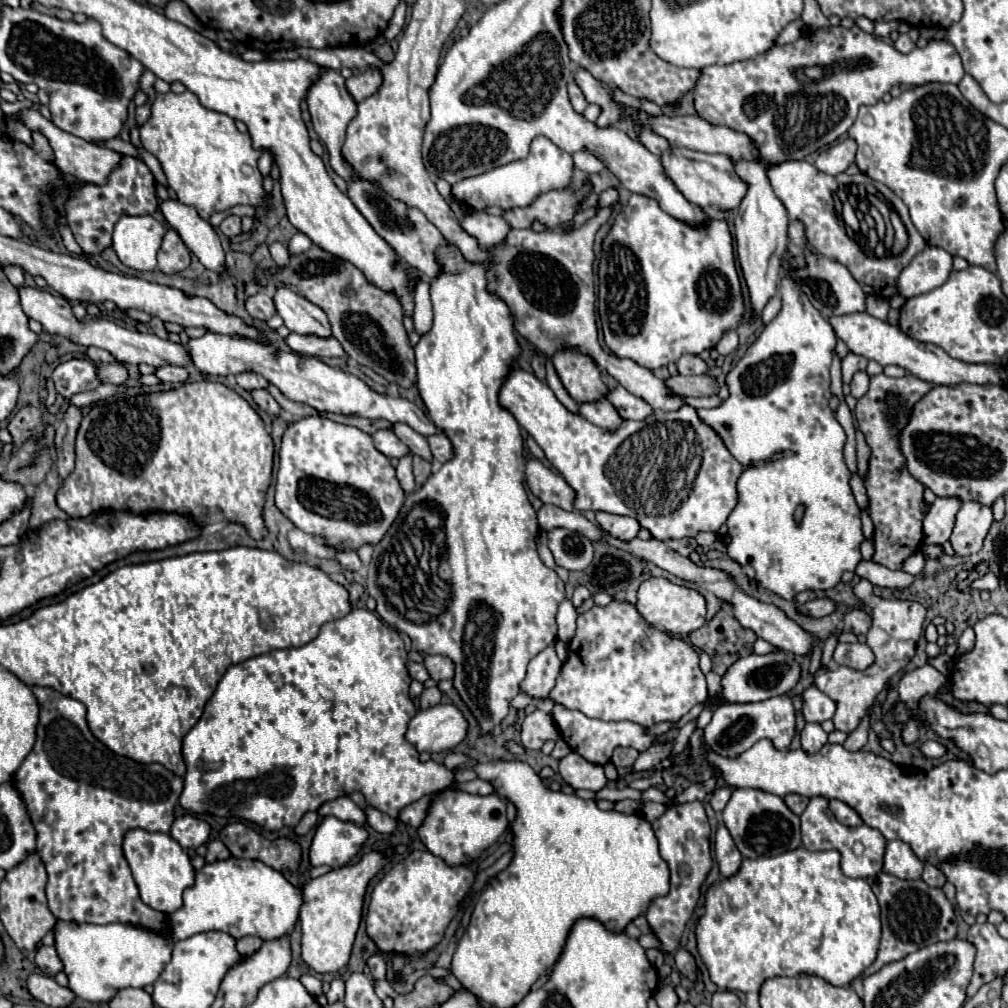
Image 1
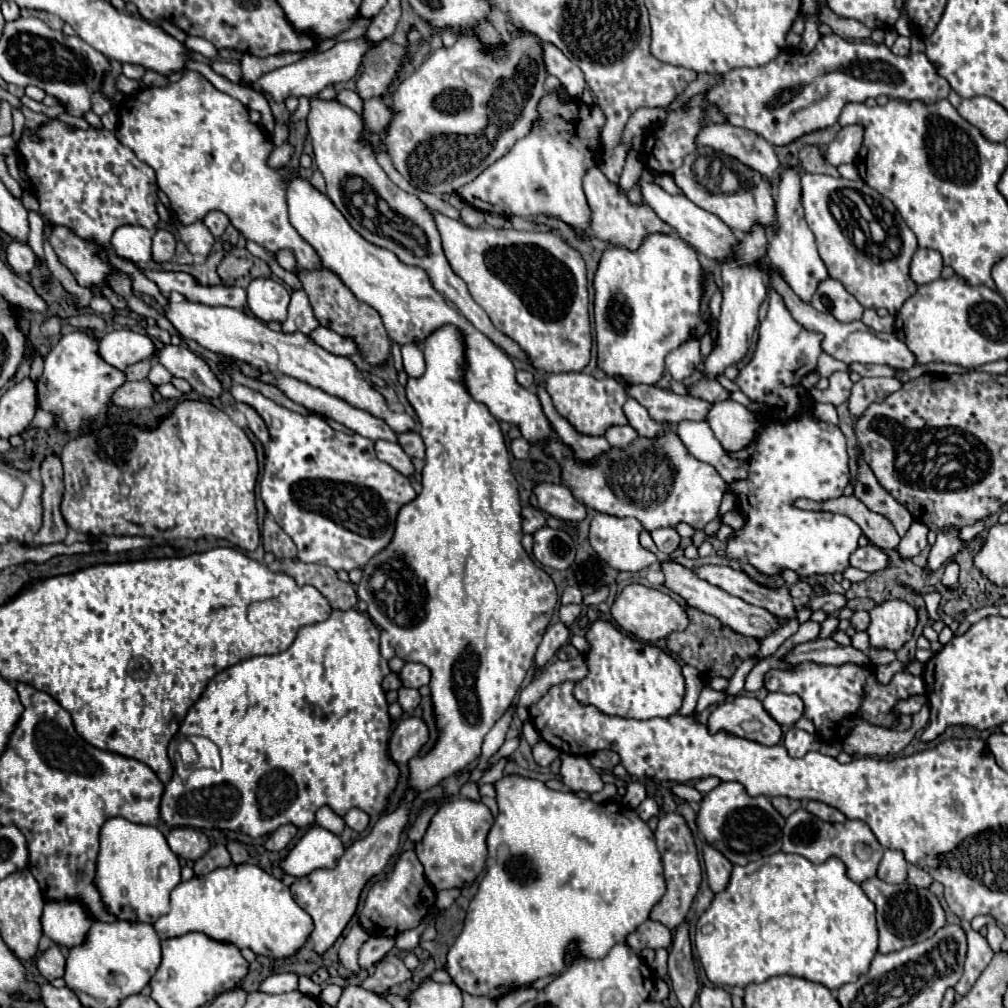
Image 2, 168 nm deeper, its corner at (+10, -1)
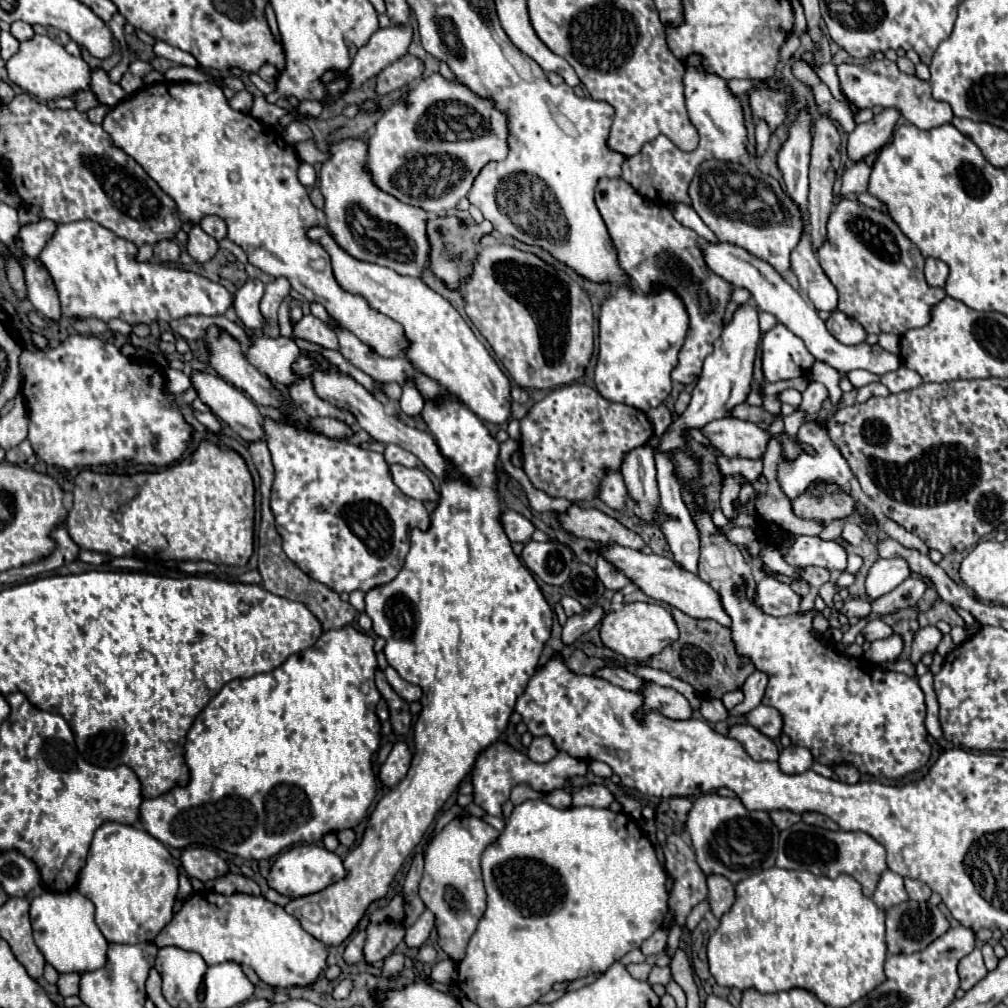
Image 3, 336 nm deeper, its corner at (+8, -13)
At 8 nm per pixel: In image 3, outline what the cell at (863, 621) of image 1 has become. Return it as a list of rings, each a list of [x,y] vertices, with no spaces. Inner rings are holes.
[[[875,619],[875,621],[871,621],[871,623],[863,629],[863,635],[865,635],[865,639],[867,639],[867,641],[887,639],[887,637],[891,637],[891,635],[893,635],[893,629],[891,629],[887,623],[883,623],[881,619]]]

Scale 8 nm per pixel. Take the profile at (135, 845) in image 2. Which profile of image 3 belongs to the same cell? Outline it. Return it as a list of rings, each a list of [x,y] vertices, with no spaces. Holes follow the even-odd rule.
[[[107,821],[95,831],[75,889],[97,907],[95,921],[109,943],[151,943],[173,917],[177,875],[173,857],[159,839],[137,825]]]

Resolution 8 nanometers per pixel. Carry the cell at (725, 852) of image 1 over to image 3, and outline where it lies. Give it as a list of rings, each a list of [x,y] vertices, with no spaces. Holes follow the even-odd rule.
[[[711,875],[707,877],[707,899],[711,905],[711,913],[721,919],[723,913],[727,913],[735,901],[735,885],[731,881],[727,881],[721,875]]]

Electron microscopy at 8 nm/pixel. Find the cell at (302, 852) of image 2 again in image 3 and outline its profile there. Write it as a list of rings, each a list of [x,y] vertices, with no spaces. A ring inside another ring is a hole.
[[[297,845],[297,847],[293,847],[293,849],[289,849],[277,857],[277,861],[273,863],[273,867],[269,871],[267,883],[277,893],[281,893],[289,899],[295,899],[295,897],[319,893],[327,885],[331,885],[343,877],[345,877],[343,861],[335,853],[331,853],[319,845]]]

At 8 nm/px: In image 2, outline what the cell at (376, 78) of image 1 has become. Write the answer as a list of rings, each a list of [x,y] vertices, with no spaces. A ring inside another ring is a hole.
[[[389,39],[369,47],[369,51],[363,57],[363,71],[357,79],[357,95],[361,99],[377,97],[389,89],[401,65],[403,51],[403,45],[395,45]]]

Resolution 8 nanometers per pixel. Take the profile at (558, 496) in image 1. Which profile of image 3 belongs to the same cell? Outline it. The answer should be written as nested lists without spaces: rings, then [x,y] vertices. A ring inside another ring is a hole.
[[[571,505],[567,513],[559,515],[559,519],[573,535],[595,543],[617,543],[631,549],[645,547],[645,541],[635,531],[597,509],[581,509],[579,505]]]

